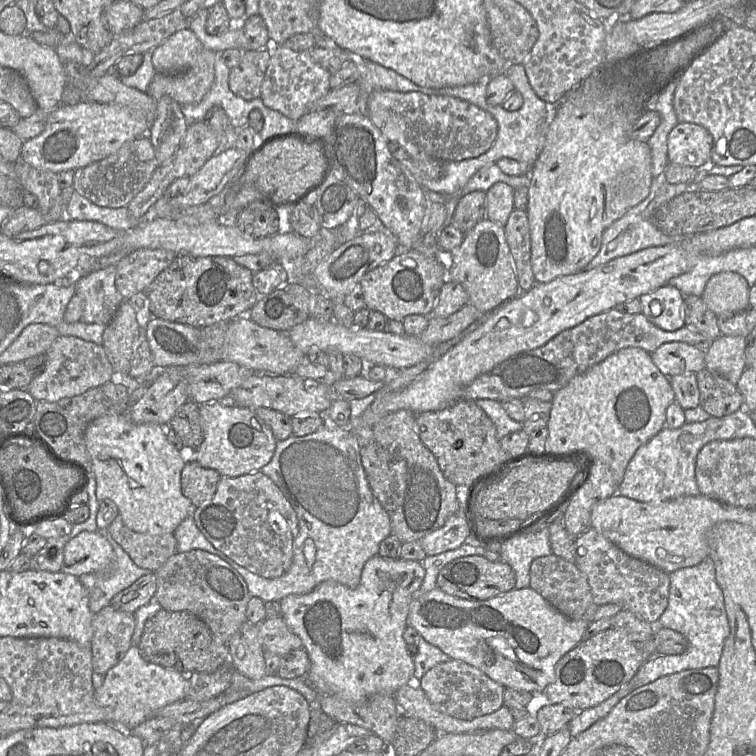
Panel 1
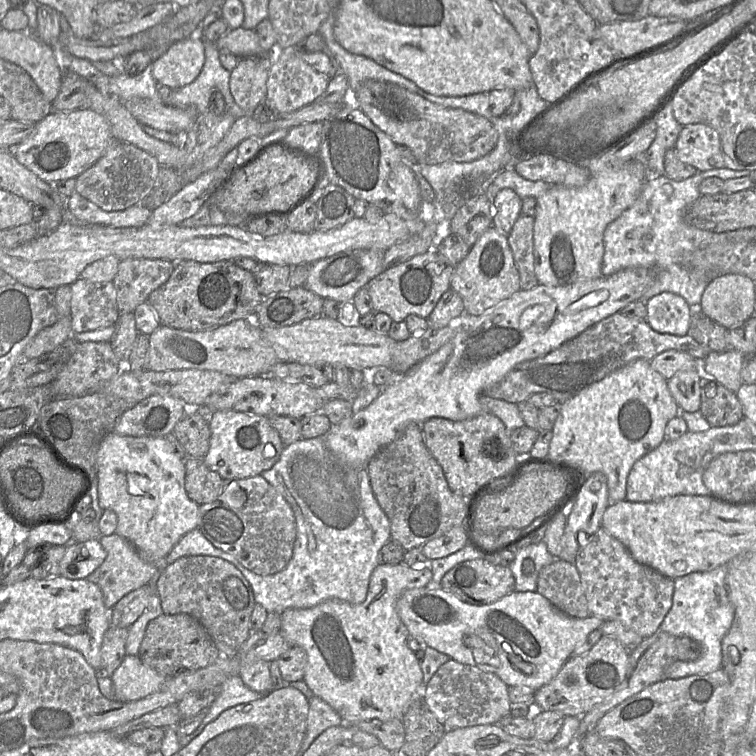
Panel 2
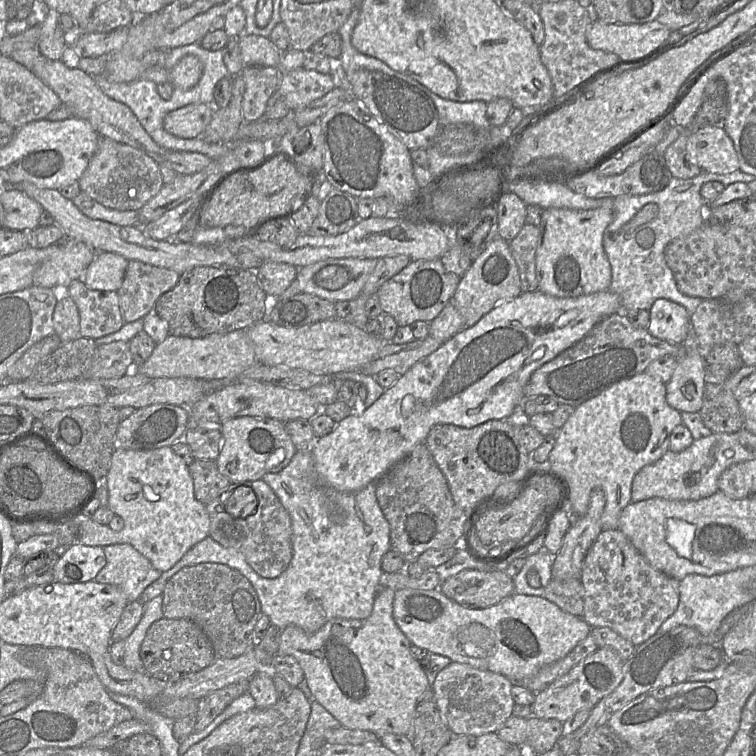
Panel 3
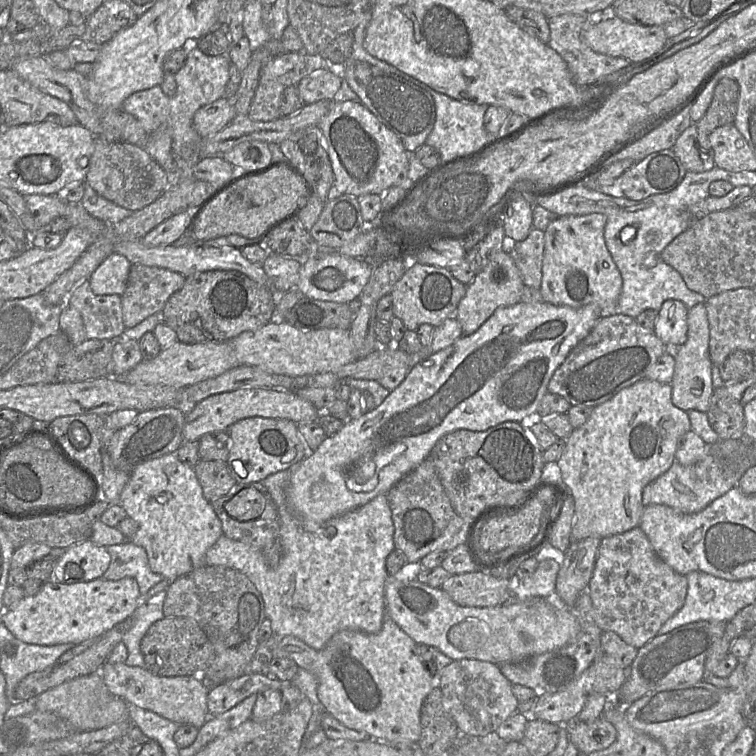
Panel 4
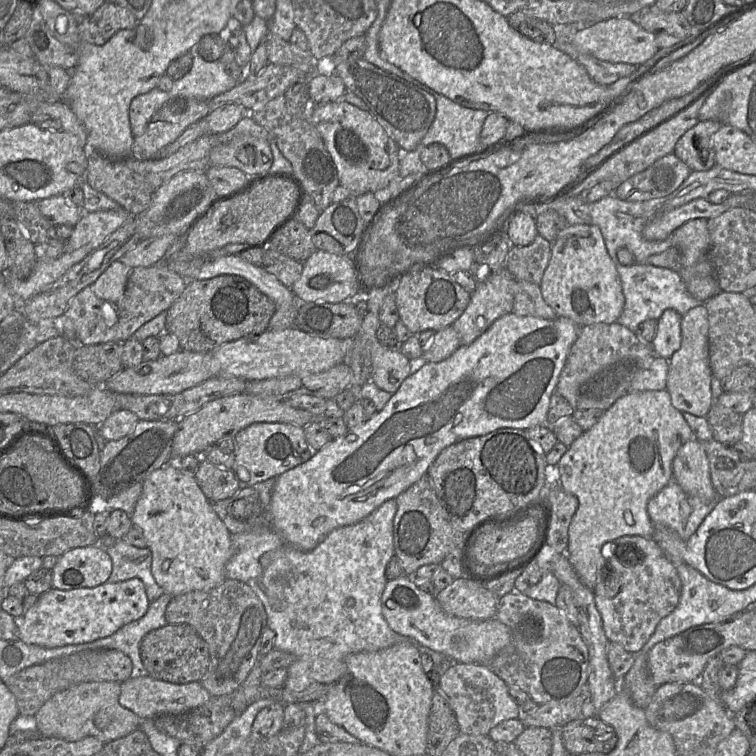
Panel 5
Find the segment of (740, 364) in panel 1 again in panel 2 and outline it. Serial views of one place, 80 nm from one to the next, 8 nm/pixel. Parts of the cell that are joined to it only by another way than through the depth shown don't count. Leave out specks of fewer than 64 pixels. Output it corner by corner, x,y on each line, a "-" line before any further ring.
732,348
725,352
710,351
701,364
701,372
732,392
740,388
744,354

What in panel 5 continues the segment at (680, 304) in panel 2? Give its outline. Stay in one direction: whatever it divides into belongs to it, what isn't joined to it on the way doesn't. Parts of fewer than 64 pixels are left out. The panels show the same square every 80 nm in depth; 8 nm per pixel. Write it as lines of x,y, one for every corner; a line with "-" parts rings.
666,309
657,320
657,330
652,341
656,357
670,359
680,348
682,341
681,321
683,316
674,309

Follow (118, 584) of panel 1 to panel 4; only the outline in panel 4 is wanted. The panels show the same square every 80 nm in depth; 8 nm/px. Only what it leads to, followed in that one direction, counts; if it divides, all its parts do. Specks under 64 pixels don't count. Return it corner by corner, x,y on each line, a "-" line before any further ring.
128,541
108,546
106,549
111,559
101,579
118,581
133,578
138,583
141,598
164,579
151,570
147,553
142,547

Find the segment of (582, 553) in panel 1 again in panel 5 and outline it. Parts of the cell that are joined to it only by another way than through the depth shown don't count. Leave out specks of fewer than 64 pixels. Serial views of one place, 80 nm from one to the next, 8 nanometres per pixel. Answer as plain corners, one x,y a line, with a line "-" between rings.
622,536
604,545
606,573
594,588
594,601
600,612
608,641
617,642
628,652
638,653
658,623
678,605
682,583
670,560
653,538

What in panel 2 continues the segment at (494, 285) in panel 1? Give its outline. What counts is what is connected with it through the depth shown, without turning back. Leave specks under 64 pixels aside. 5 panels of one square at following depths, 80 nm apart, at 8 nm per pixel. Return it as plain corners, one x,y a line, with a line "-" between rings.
493,226
469,249
468,255
453,268
451,288
463,301
464,312
480,316
521,290
520,278
507,237

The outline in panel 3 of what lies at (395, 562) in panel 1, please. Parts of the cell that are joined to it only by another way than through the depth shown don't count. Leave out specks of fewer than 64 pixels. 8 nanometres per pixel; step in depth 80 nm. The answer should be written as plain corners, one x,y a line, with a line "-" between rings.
427,569
418,578
411,577
406,570
383,572
368,618
332,619
315,633
307,633
294,625
286,626
282,629
277,655
290,655
298,661
314,698
343,727
371,731
379,738
385,733
402,734
411,740
415,708
427,689
428,678
419,661
411,654
411,642
394,620
394,595
403,588
440,590
440,584
441,579
435,569

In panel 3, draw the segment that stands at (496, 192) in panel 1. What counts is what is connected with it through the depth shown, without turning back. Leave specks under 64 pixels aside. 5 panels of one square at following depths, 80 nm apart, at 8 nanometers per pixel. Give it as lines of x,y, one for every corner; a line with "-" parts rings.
505,192
494,205
498,212
499,236
509,242
526,224
527,204
517,194

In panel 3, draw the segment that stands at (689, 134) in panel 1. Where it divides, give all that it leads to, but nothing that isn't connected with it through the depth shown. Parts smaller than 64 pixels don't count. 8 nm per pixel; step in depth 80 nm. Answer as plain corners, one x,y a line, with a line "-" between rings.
721,125
707,126
690,134
687,156
702,171
731,173
739,170
734,143

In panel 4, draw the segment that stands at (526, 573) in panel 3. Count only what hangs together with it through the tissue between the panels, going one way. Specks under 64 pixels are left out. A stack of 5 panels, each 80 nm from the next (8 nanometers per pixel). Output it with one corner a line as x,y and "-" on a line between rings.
552,559
538,562
537,568
531,576
519,582
514,582
514,592
517,594
517,600
554,598
559,568
560,565

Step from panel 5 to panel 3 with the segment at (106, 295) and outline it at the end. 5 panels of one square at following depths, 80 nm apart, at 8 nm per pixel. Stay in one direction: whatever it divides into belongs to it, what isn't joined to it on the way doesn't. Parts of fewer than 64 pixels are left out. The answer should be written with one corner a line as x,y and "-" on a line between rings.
97,252
94,261
83,274
83,281
89,289
118,291
123,283
128,260
112,252

